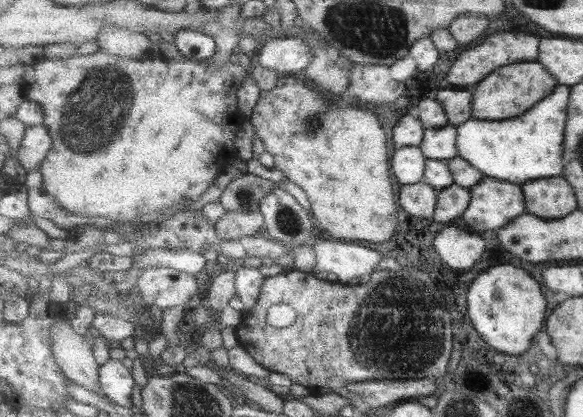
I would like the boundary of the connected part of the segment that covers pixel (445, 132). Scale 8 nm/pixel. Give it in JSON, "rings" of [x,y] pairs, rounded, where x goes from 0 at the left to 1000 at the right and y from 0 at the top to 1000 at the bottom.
{"rings":[[[767,300],[760,307],[738,307],[729,314],[727,338],[720,350],[734,381],[770,386],[786,369],[786,305]]]}

